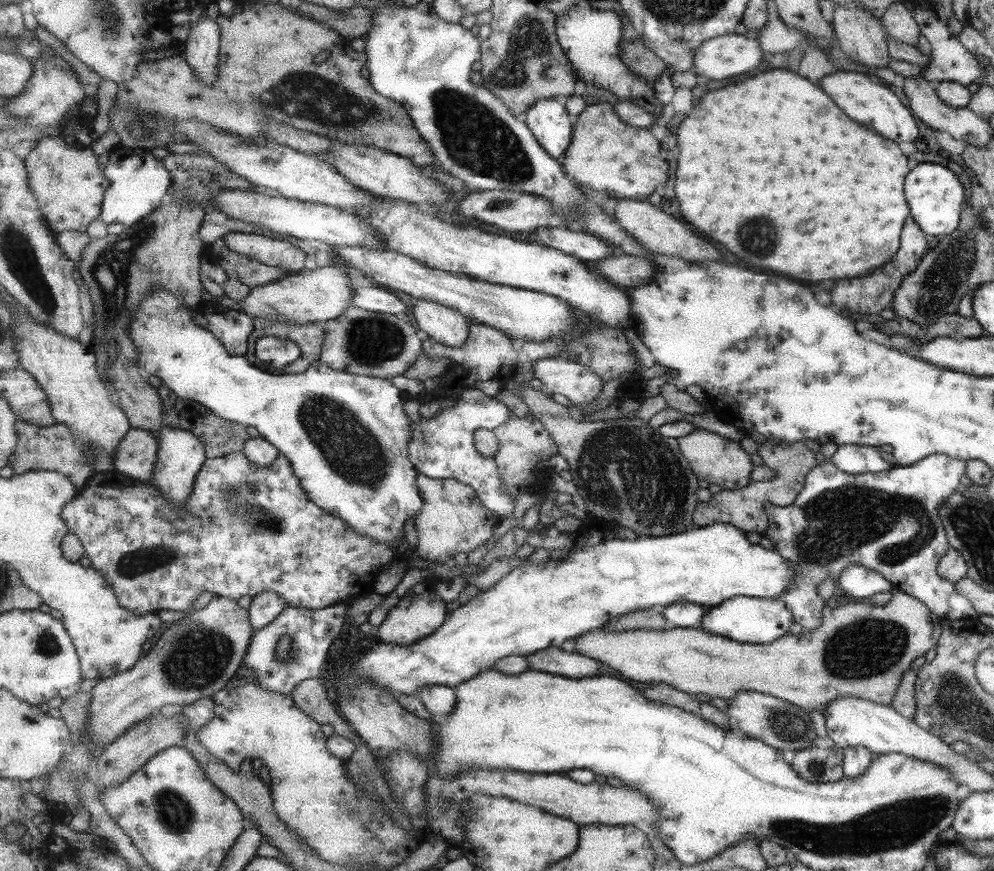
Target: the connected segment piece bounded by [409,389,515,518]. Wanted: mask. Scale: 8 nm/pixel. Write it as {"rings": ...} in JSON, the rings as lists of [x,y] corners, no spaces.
{"rings":[[[479,389],[462,392],[461,400],[447,409],[441,408],[432,419],[412,422],[410,459],[418,472],[434,479],[455,479],[471,485],[489,510],[505,518],[513,518],[515,499],[506,491],[506,480],[499,472],[495,458],[487,458],[477,453],[475,435],[479,429],[495,430],[510,421],[512,412],[497,397],[487,396]]]}

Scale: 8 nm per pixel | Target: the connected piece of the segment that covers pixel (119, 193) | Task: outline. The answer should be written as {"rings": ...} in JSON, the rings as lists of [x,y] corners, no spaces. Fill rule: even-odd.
{"rings":[[[117,147],[104,168],[110,187],[104,198],[101,220],[107,225],[118,223],[129,228],[161,208],[168,201],[168,192],[174,183],[174,178],[164,163],[164,160],[155,158],[146,149]]]}

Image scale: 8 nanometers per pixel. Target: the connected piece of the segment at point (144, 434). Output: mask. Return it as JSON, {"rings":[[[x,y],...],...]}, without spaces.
{"rings":[[[132,428],[119,443],[115,469],[133,479],[151,480],[158,468],[159,447],[154,432]]]}

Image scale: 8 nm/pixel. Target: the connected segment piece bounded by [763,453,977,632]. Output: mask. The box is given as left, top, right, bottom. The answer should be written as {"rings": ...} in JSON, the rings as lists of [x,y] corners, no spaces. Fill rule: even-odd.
{"rings":[[[939,453],[926,456],[925,459],[918,460],[911,464],[911,466],[893,466],[889,470],[885,470],[883,472],[867,472],[863,474],[847,474],[841,469],[835,468],[835,465],[831,463],[831,460],[825,459],[823,463],[815,465],[805,475],[804,487],[793,499],[791,504],[782,507],[767,504],[767,506],[765,506],[765,510],[767,510],[767,517],[764,518],[768,520],[768,525],[763,535],[772,541],[774,544],[773,549],[779,553],[779,556],[782,556],[783,560],[787,561],[789,568],[793,568],[793,570],[795,570],[795,577],[793,577],[793,581],[791,581],[791,587],[787,589],[787,593],[785,593],[785,595],[783,595],[780,599],[783,604],[786,605],[786,608],[790,610],[792,614],[791,618],[793,618],[795,623],[801,626],[803,632],[817,629],[817,627],[821,625],[823,601],[819,596],[817,596],[816,587],[827,577],[832,577],[833,580],[836,580],[838,578],[838,574],[843,570],[843,568],[847,568],[849,564],[869,568],[869,570],[873,570],[874,572],[881,574],[881,576],[883,576],[883,578],[892,585],[893,589],[907,593],[909,596],[914,597],[917,601],[921,601],[927,609],[934,613],[934,616],[937,616],[942,620],[969,620],[970,618],[975,617],[977,612],[973,606],[971,606],[969,600],[967,600],[967,598],[963,598],[963,596],[957,592],[954,583],[943,580],[943,577],[937,573],[939,560],[942,559],[942,557],[946,555],[946,552],[951,549],[949,542],[946,540],[946,533],[945,529],[942,527],[942,521],[938,519],[938,506],[951,494],[951,492],[961,489],[959,478],[961,478],[961,475],[965,472],[966,462],[964,460]]]}

